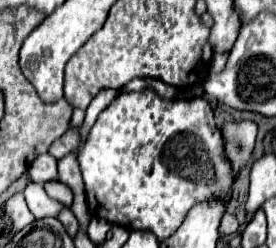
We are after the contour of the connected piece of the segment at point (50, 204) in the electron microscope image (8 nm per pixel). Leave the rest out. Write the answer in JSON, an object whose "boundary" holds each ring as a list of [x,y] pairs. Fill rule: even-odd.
{"boundary":[[[28,184],[24,190],[24,198],[26,204],[30,208],[30,212],[34,214],[34,218],[46,218],[46,216],[58,216],[58,212],[64,208],[60,202],[52,200],[46,192],[42,184]]]}

